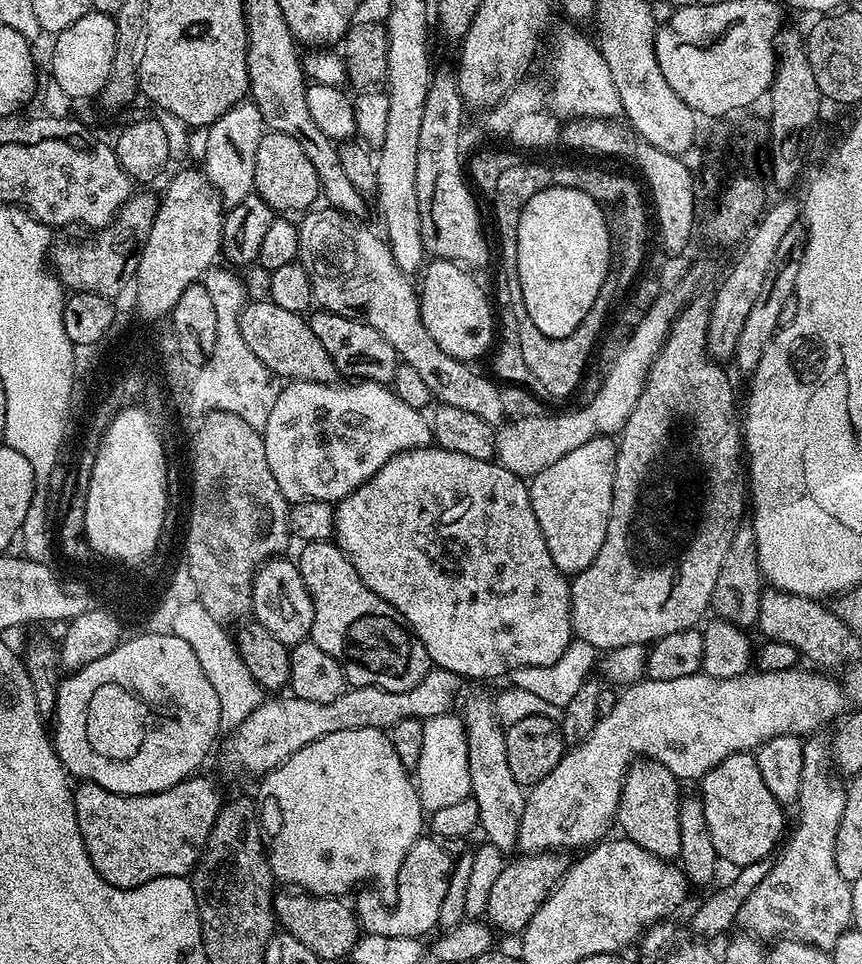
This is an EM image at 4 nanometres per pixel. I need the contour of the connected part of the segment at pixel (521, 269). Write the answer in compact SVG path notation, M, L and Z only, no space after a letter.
M554 186L538 190L538 194L534 194L530 202L526 202L517 228L516 273L521 280L526 314L530 314L530 322L534 322L534 326L538 326L542 334L560 339L578 328L578 324L604 288L611 263L611 240L607 230L606 212L591 194L580 188Z

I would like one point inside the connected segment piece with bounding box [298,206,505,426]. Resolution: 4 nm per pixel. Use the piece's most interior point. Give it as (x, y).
(353, 273)

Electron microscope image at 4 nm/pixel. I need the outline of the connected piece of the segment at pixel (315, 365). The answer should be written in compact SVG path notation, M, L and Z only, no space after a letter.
M264 298L263 301L247 303L240 316L239 326L248 348L277 377L322 384L339 381L340 375L334 360L323 349L322 342L314 335L311 323L301 313L285 310Z

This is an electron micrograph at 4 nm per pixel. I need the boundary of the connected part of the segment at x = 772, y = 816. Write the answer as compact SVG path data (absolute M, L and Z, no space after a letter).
M735 752L730 754L730 758L722 758L722 762L718 762L718 766L711 768L699 781L698 787L700 787L698 799L704 804L706 823L714 842L714 850L725 865L736 864L735 867L741 869L750 862L767 860L777 851L785 835L785 809L776 801L774 794L770 794L769 787L762 780L762 770L758 768L758 762L752 752Z

